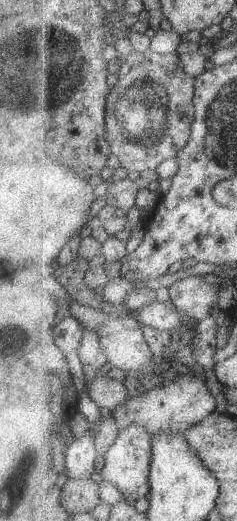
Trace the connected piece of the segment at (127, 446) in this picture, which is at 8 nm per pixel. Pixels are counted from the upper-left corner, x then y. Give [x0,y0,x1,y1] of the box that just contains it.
[103,425,153,504]

